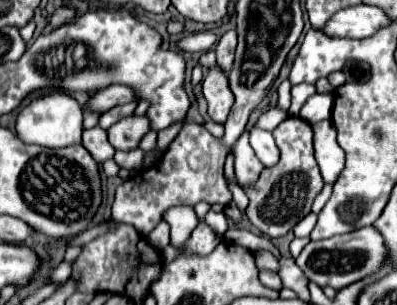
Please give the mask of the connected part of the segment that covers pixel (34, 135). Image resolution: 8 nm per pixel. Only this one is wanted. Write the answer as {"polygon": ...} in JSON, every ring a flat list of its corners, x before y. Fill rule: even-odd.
{"polygon":[[55,91,49,93,45,97,39,97,35,101,31,101,25,109,21,109,19,117,17,117,17,137,27,143,27,145,43,145,43,147,67,147,71,143,79,143,81,141,81,107,79,103,65,91]]}

